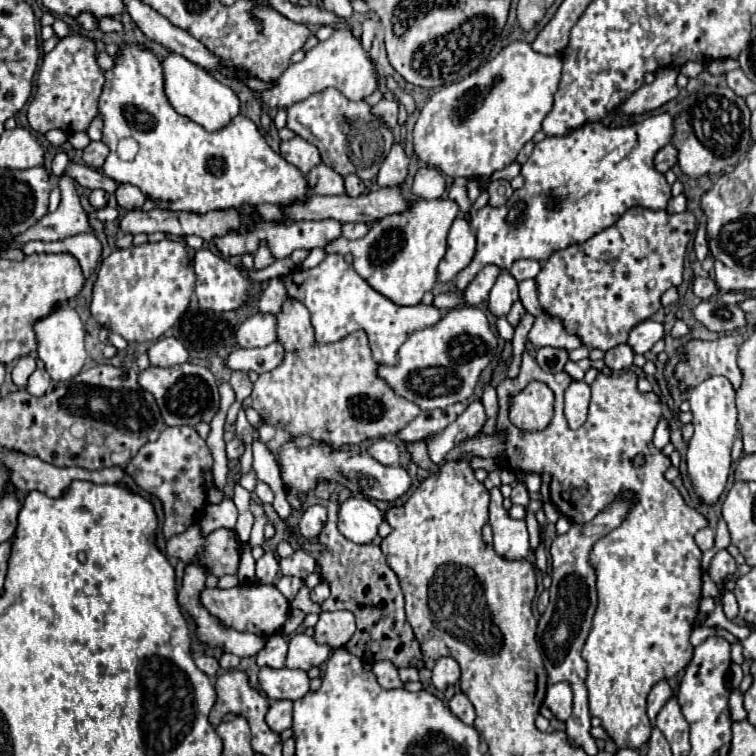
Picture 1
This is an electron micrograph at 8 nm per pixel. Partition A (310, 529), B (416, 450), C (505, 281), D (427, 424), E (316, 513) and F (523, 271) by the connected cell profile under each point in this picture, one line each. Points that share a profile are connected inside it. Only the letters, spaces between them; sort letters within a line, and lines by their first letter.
A E
B
C
D
F

